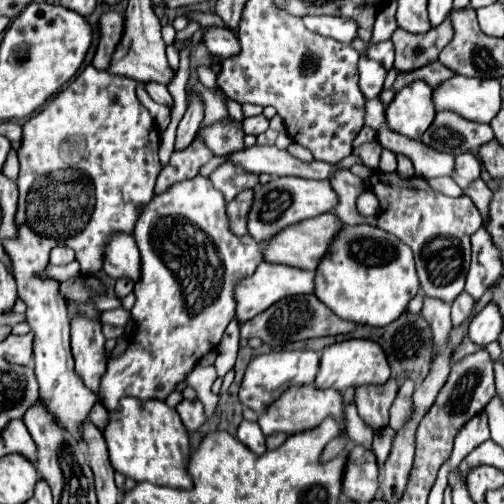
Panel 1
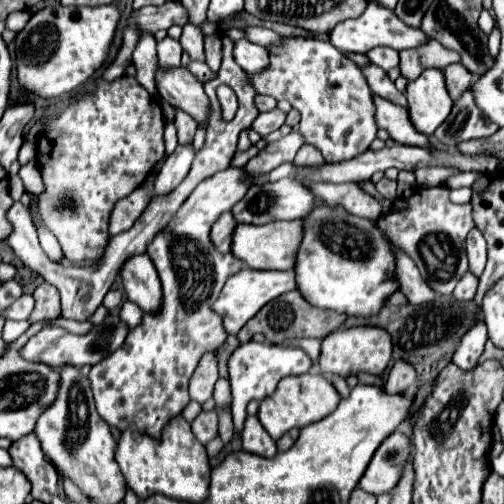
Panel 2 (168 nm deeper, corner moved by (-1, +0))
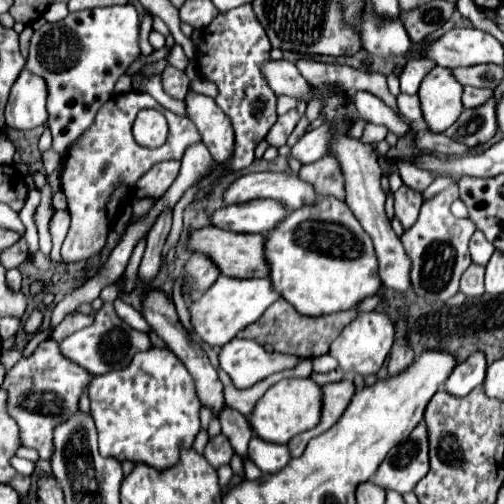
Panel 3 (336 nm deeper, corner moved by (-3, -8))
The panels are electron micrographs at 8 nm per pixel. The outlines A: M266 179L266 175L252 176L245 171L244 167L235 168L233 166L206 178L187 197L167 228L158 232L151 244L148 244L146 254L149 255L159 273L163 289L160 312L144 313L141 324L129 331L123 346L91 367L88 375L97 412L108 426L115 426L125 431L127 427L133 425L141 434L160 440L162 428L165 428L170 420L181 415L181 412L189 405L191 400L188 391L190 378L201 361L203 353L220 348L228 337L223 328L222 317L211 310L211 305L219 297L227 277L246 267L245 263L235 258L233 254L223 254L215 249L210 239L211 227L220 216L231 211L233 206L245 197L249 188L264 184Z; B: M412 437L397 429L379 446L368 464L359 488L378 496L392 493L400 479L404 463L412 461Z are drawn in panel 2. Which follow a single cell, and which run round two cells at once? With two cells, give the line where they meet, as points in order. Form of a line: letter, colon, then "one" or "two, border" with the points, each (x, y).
A: one
B: one

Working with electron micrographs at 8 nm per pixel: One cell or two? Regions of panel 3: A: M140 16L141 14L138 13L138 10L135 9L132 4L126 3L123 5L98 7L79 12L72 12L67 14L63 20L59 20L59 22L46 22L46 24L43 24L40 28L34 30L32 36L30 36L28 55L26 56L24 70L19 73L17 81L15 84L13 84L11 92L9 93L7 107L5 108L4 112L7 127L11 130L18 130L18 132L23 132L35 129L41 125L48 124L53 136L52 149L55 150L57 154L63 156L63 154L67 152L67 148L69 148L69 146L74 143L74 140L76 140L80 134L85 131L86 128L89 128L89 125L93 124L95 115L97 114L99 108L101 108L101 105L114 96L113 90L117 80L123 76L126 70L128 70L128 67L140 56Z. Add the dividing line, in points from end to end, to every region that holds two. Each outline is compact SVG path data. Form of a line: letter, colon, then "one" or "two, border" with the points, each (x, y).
A: two, border (24, 69), (38, 75), (45, 82), (48, 124)

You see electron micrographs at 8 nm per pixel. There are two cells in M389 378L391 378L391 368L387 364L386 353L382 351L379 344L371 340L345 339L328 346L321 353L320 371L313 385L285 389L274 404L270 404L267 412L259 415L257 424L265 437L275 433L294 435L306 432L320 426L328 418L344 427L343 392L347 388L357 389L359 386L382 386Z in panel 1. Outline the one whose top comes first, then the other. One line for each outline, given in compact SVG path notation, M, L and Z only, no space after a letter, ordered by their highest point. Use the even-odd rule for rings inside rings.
M350 339L335 343L321 353L320 371L318 372L313 386L319 390L333 388L343 393L347 388L357 389L359 386L382 386L391 378L391 368L387 364L386 353L379 344L371 340Z
M313 385L293 386L285 389L274 404L270 404L267 412L259 415L257 424L259 424L265 437L270 434L284 433L294 435L299 432L312 430L327 420L333 419L340 426L344 427L344 403L343 393L335 391L333 388L327 390L319 390Z

